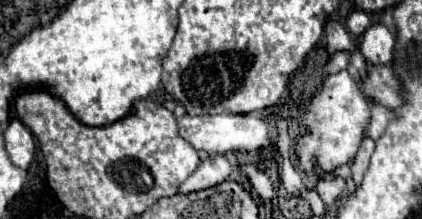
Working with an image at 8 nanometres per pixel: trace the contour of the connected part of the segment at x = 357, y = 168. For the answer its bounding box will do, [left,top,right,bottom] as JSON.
[349,138,375,184]

